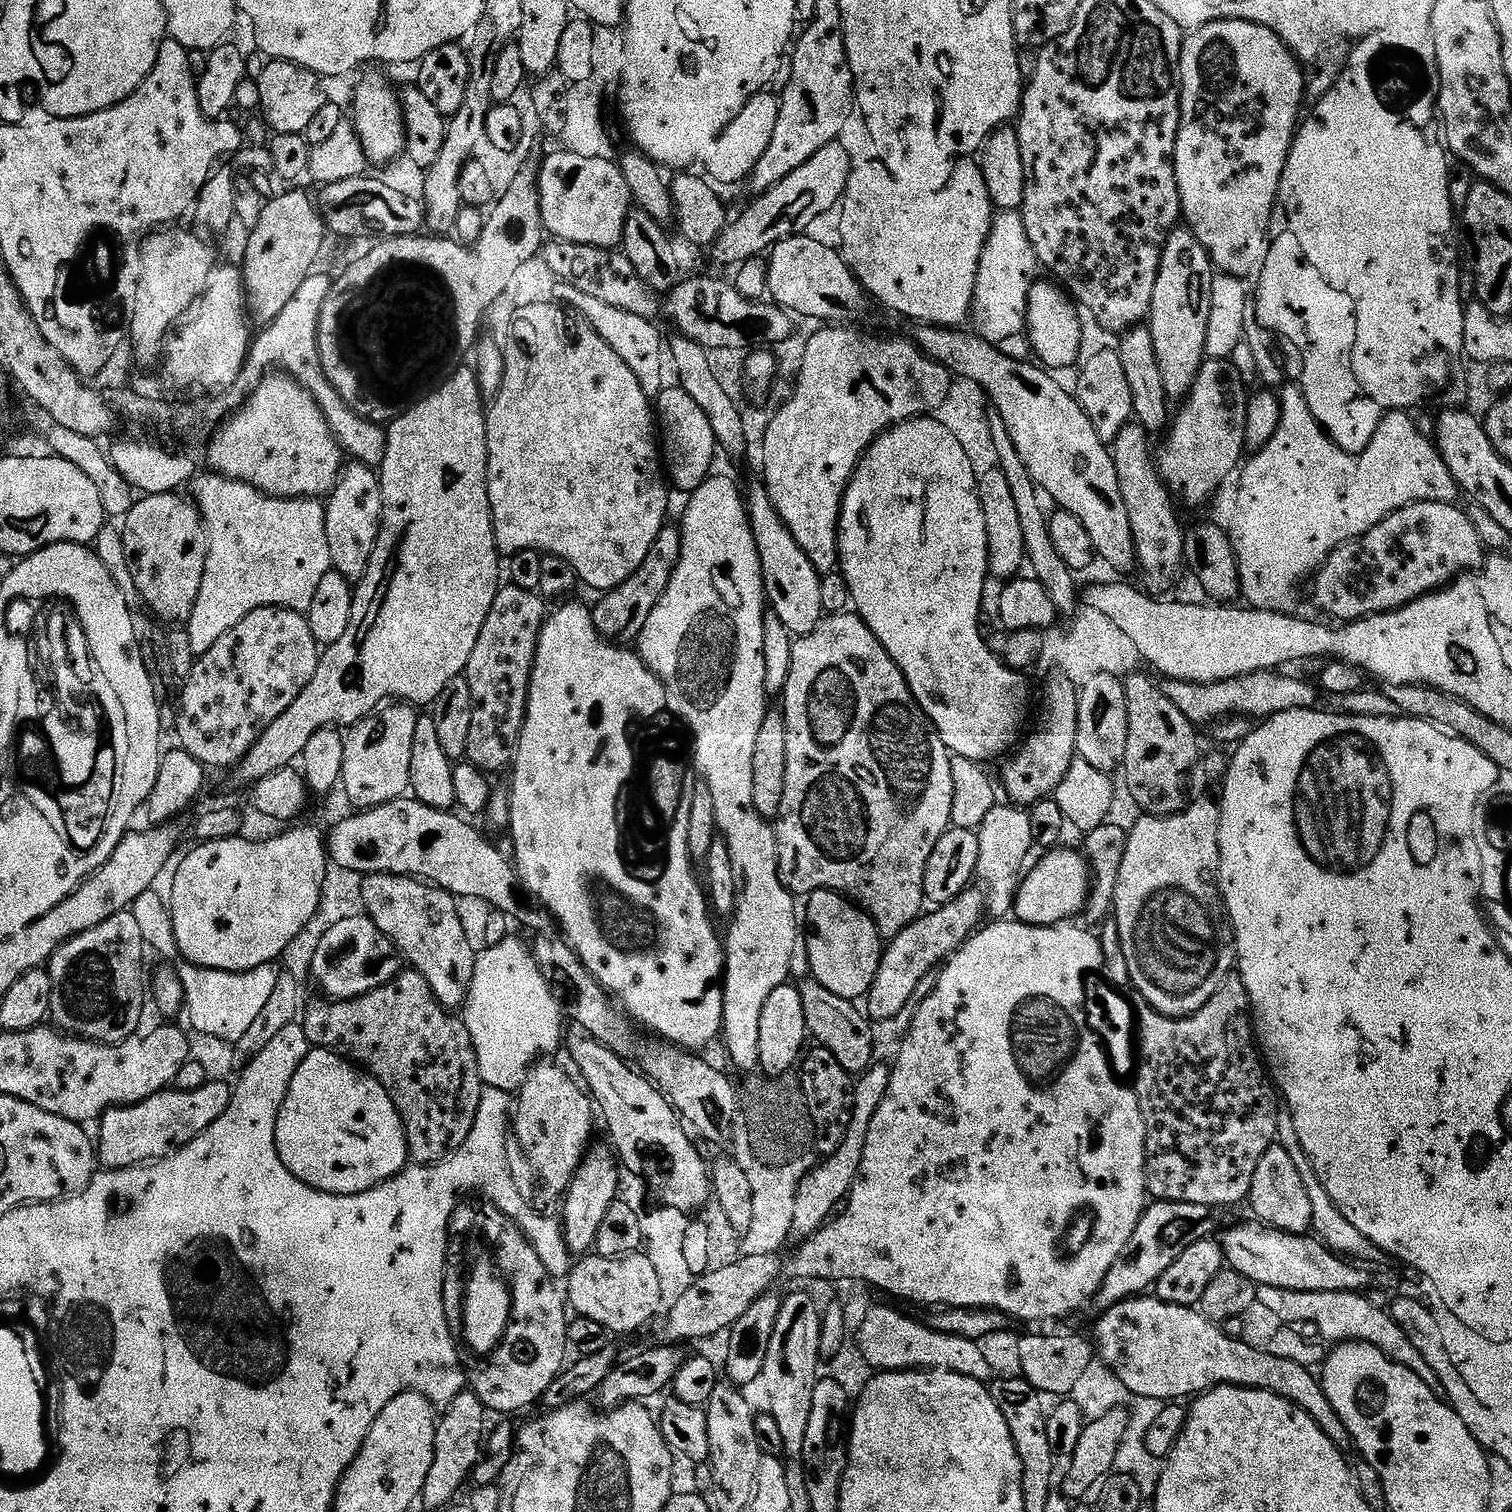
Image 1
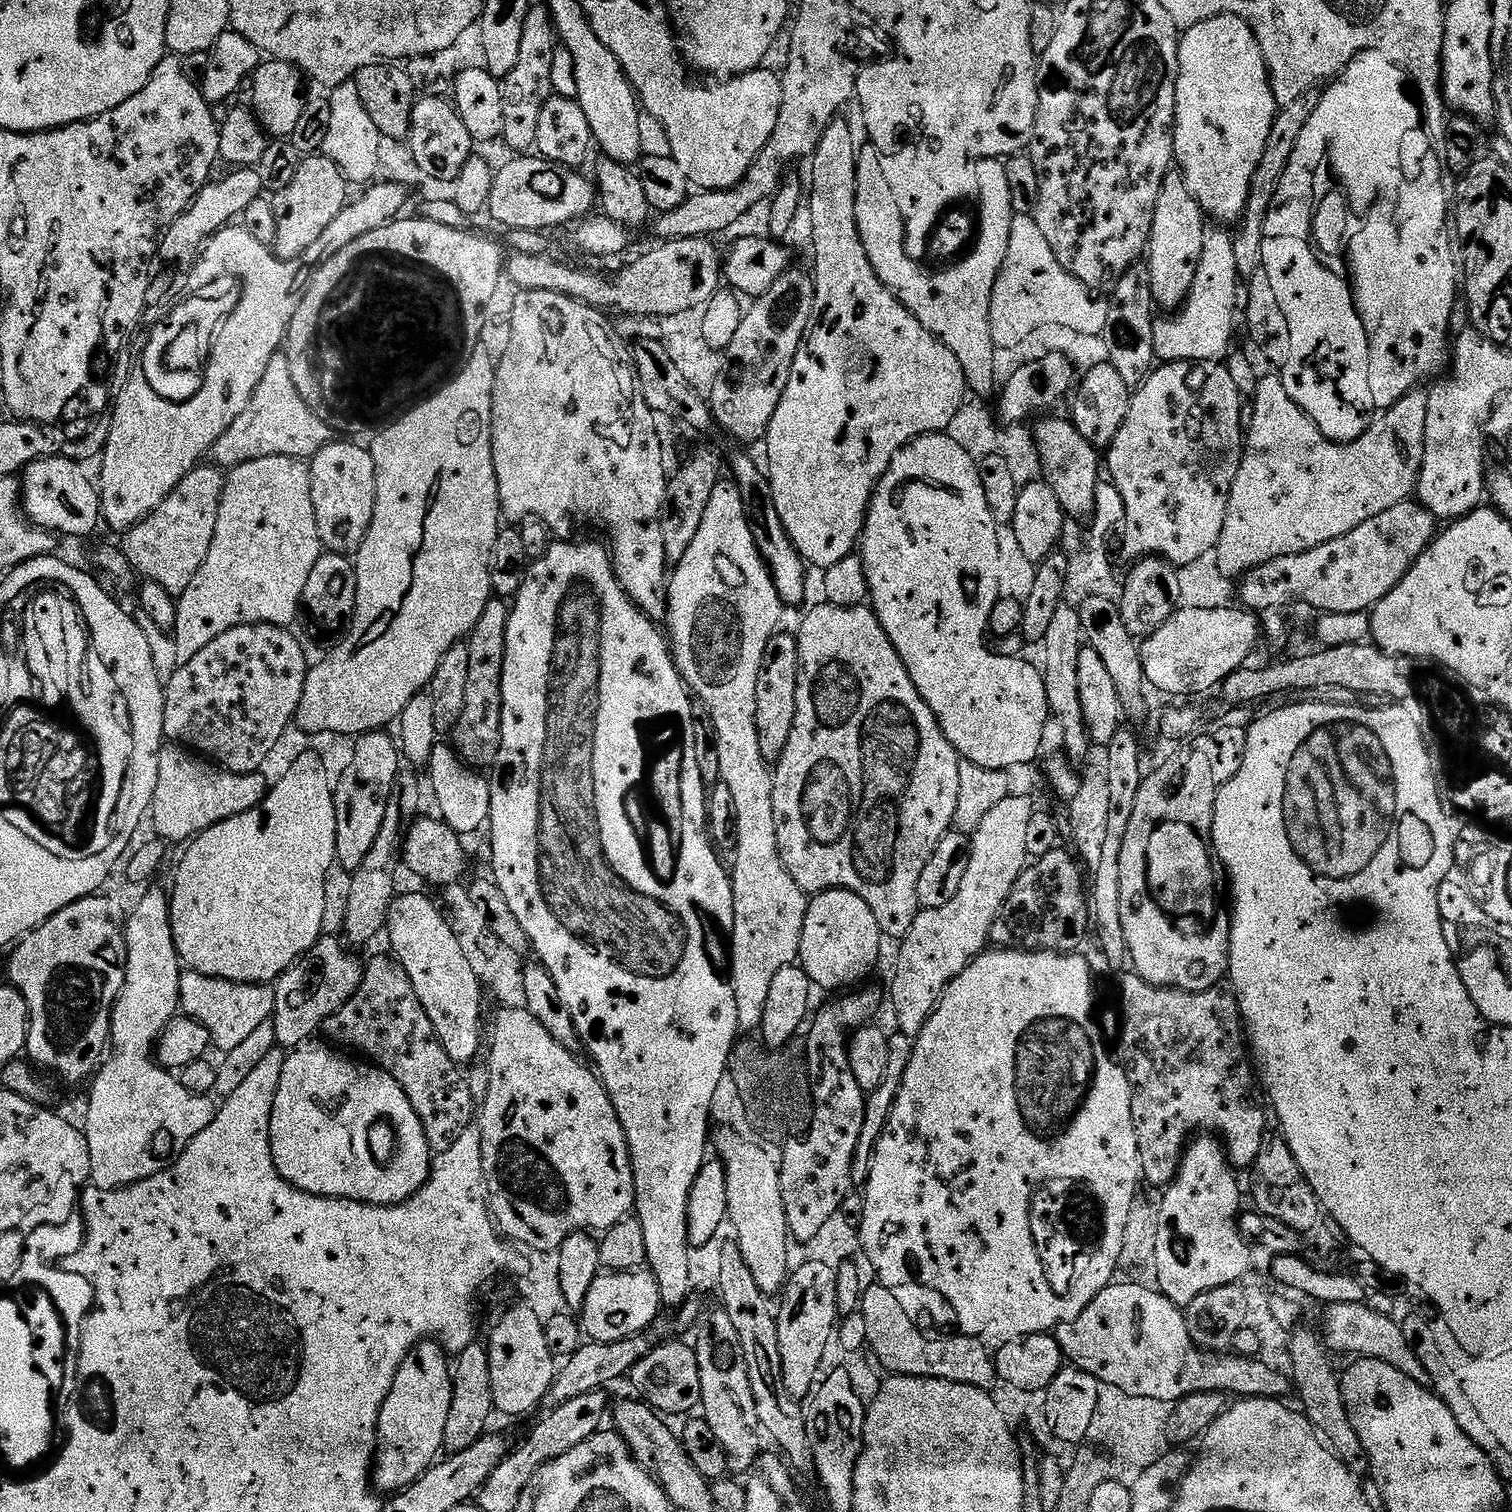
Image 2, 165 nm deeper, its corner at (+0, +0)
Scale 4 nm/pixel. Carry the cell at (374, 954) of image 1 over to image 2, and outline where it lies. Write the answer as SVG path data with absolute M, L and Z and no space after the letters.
M321 935L314 947L275 981L276 1008L271 1021L276 1043L281 1049L291 1050L300 1044L309 1043L315 1037L312 1035L321 1031L326 1018L338 1011L356 993L364 977L364 964L348 951L349 945L343 939L335 935Z

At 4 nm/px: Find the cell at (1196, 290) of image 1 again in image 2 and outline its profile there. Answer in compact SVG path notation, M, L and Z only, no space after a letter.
M1178 170L1169 172L1158 194L1154 226L1148 239L1146 253L1146 265L1150 272L1150 282L1153 284L1153 298L1161 309L1162 307L1168 308L1164 310L1179 309L1188 299L1202 258L1205 227L1206 213L1200 208L1194 194L1190 194L1184 175Z

